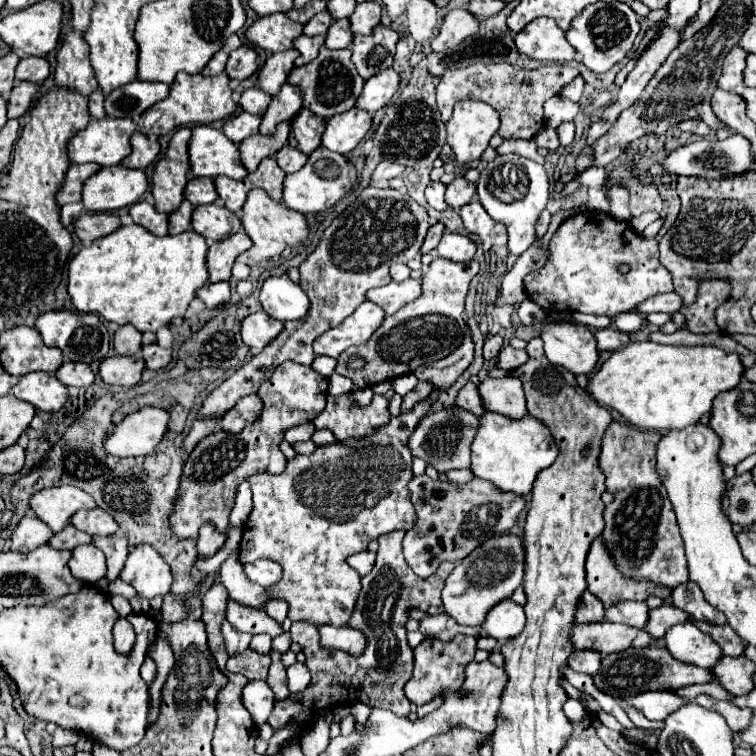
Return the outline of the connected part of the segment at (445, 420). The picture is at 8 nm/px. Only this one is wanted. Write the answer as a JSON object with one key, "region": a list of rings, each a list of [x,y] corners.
{"region":[[[452,406],[452,410],[446,408],[440,412],[428,414],[414,428],[408,440],[408,448],[414,456],[430,462],[438,472],[446,472],[452,468],[468,468],[470,444],[472,444],[472,438],[476,436],[476,422],[478,418],[472,412],[456,406]]]}

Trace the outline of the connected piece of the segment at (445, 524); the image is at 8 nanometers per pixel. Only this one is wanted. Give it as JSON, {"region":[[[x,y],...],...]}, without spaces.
{"region":[[[422,474],[408,482],[408,490],[416,508],[416,524],[406,532],[404,558],[420,578],[432,576],[440,562],[458,562],[490,536],[508,532],[526,506],[524,498],[518,494],[500,494],[500,490],[482,478],[458,484],[432,480]]]}

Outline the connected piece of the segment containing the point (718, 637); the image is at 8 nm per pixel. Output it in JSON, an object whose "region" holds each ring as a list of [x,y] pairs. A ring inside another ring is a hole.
{"region":[[[690,618],[688,622],[692,622],[694,626],[698,626],[702,632],[706,632],[706,634],[710,634],[712,638],[714,638],[714,642],[722,648],[722,652],[724,654],[728,654],[728,656],[742,656],[742,652],[744,652],[744,642],[740,640],[740,636],[728,626],[728,624],[724,624],[724,628],[722,626],[714,626],[714,624],[708,624],[708,622],[698,622],[698,620],[694,620],[694,618]]]}

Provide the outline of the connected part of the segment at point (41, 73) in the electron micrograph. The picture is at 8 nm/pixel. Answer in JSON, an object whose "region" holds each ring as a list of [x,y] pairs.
{"region":[[[26,56],[20,60],[16,66],[16,80],[26,80],[26,82],[44,82],[50,74],[50,64],[46,58],[32,58]]]}

